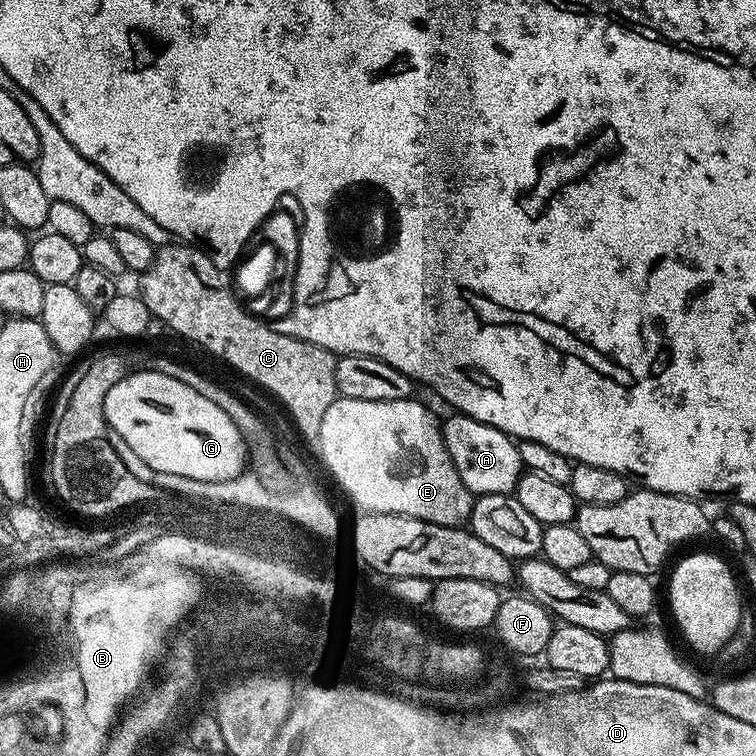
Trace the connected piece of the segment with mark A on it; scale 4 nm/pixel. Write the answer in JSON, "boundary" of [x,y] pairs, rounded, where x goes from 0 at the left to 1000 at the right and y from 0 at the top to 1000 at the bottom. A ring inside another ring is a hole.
{"boundary":[[[612,548],[587,550],[587,589],[593,593],[595,606],[606,622],[606,632],[623,651],[626,657],[643,655],[673,655],[681,652],[689,630],[696,620],[684,583],[653,563],[643,563],[643,558],[632,558]]]}

